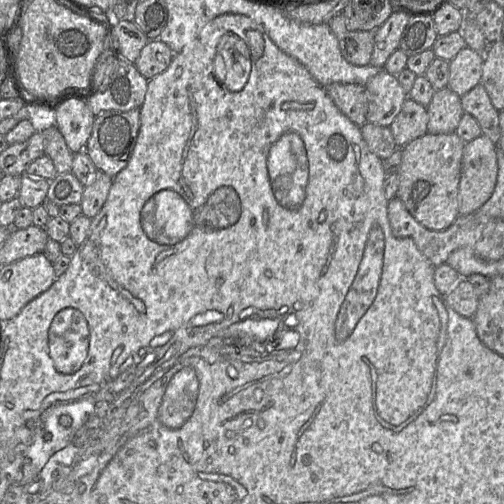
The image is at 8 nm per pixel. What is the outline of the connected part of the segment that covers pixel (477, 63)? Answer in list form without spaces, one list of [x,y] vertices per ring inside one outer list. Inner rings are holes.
[[[469,47],[462,48],[449,62],[448,87],[462,97],[481,82],[483,53]]]

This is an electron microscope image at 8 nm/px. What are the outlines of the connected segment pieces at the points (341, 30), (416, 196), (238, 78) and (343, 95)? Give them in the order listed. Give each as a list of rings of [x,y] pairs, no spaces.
[[[342,14],[335,15],[328,25],[336,36],[343,57],[351,64],[364,66],[370,64],[374,47],[375,31],[350,31]]]
[[[456,132],[426,133],[402,147],[396,197],[429,230],[445,230],[459,215],[459,182],[465,144]]]
[[[234,33],[225,34],[218,45],[214,59],[214,76],[221,86],[236,93],[241,91],[251,73],[251,61],[236,48],[239,37]]]
[[[332,83],[323,86],[335,106],[359,127],[367,123],[367,96],[364,84]]]

